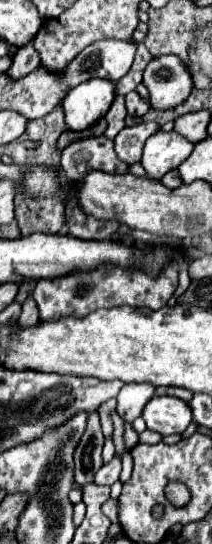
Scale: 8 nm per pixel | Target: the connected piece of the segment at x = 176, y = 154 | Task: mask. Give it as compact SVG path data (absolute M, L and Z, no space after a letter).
M158 131L152 137L148 137L144 155L142 155L142 167L146 169L148 177L160 179L164 173L176 169L182 161L186 161L192 153L194 145L178 135L176 131Z

